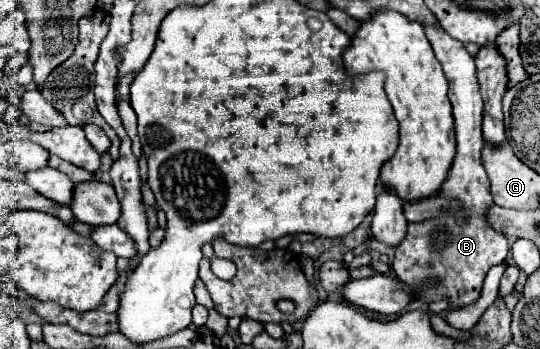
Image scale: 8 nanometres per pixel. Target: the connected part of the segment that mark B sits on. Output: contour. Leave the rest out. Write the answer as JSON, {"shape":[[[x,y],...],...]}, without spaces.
{"shape":[[[426,24],[424,32],[450,84],[448,98],[452,102],[454,130],[456,130],[456,156],[436,196],[458,200],[460,210],[408,224],[408,232],[404,240],[396,246],[392,268],[396,270],[396,276],[402,282],[406,282],[416,290],[418,300],[426,304],[448,300],[454,308],[462,308],[478,300],[486,272],[492,266],[504,262],[510,246],[508,246],[508,238],[502,232],[496,232],[486,218],[494,202],[488,188],[488,176],[480,162],[480,148],[484,140],[482,98],[478,90],[474,58],[466,52],[464,44],[460,40],[454,40],[444,28]]]}

